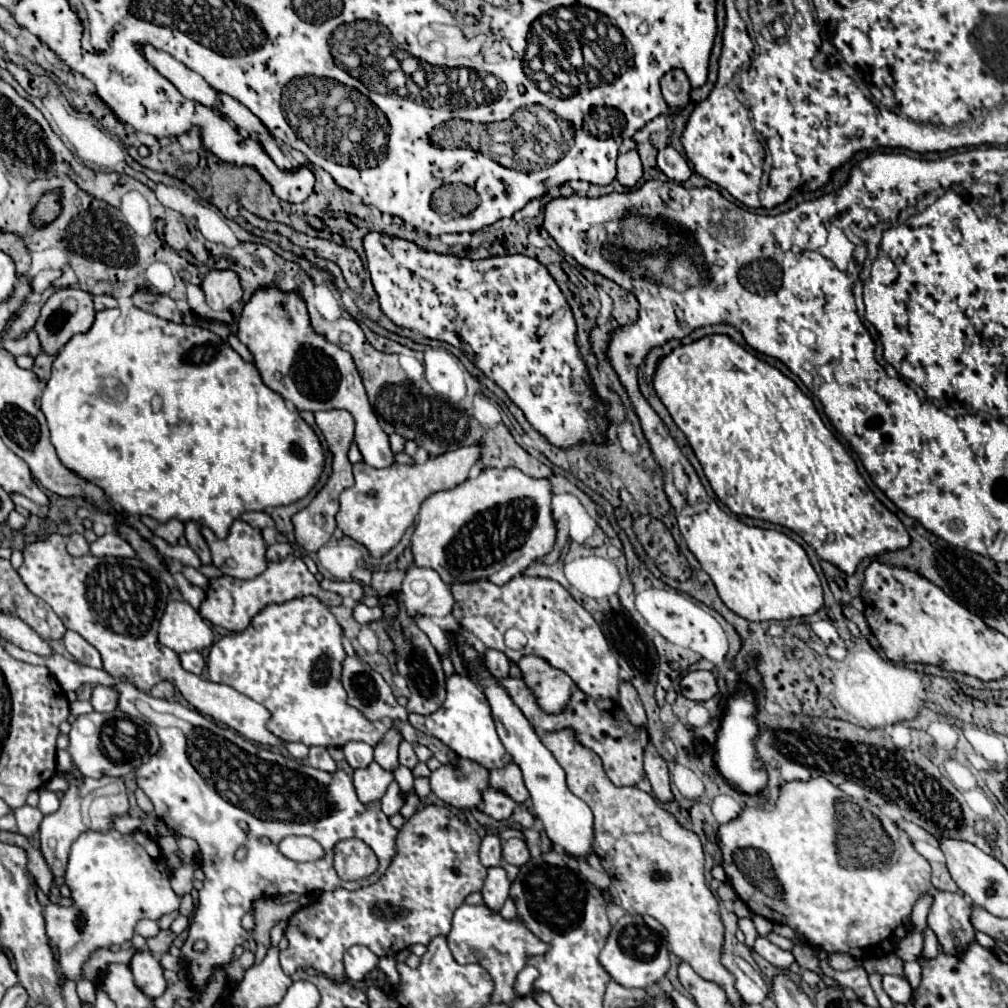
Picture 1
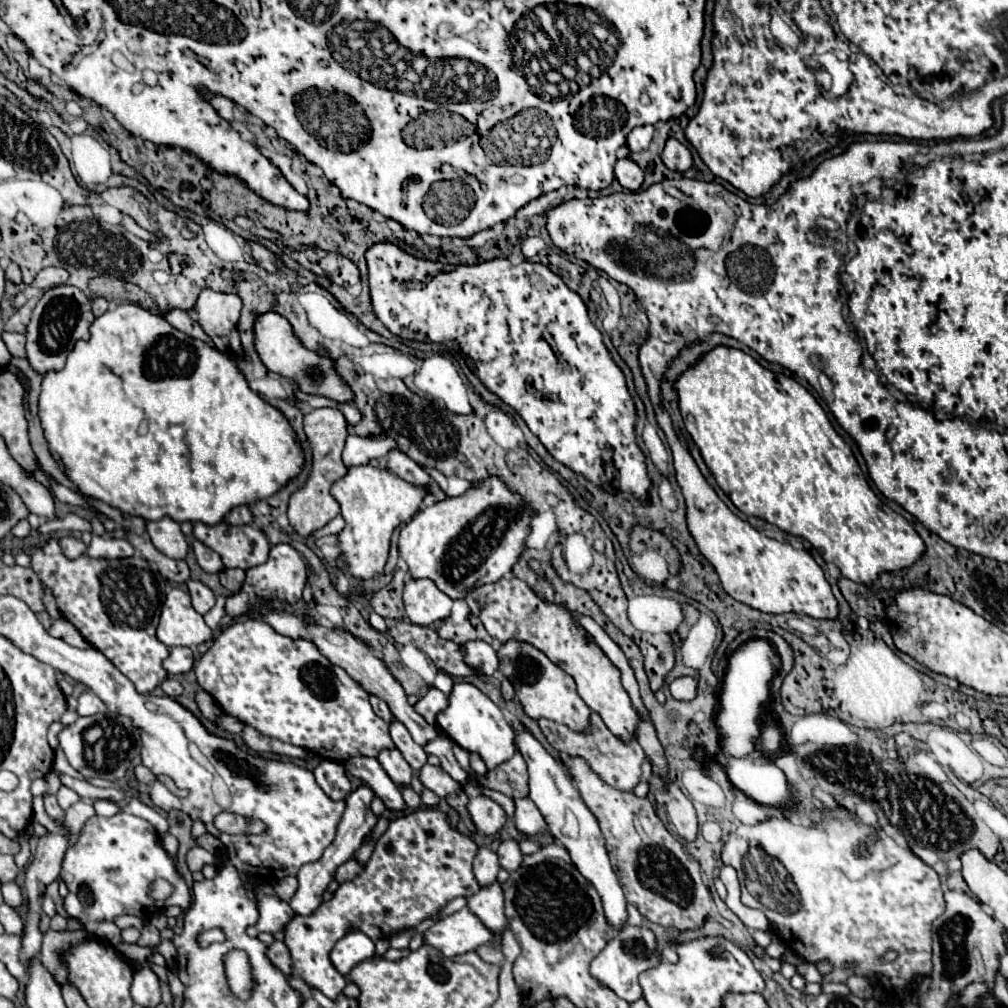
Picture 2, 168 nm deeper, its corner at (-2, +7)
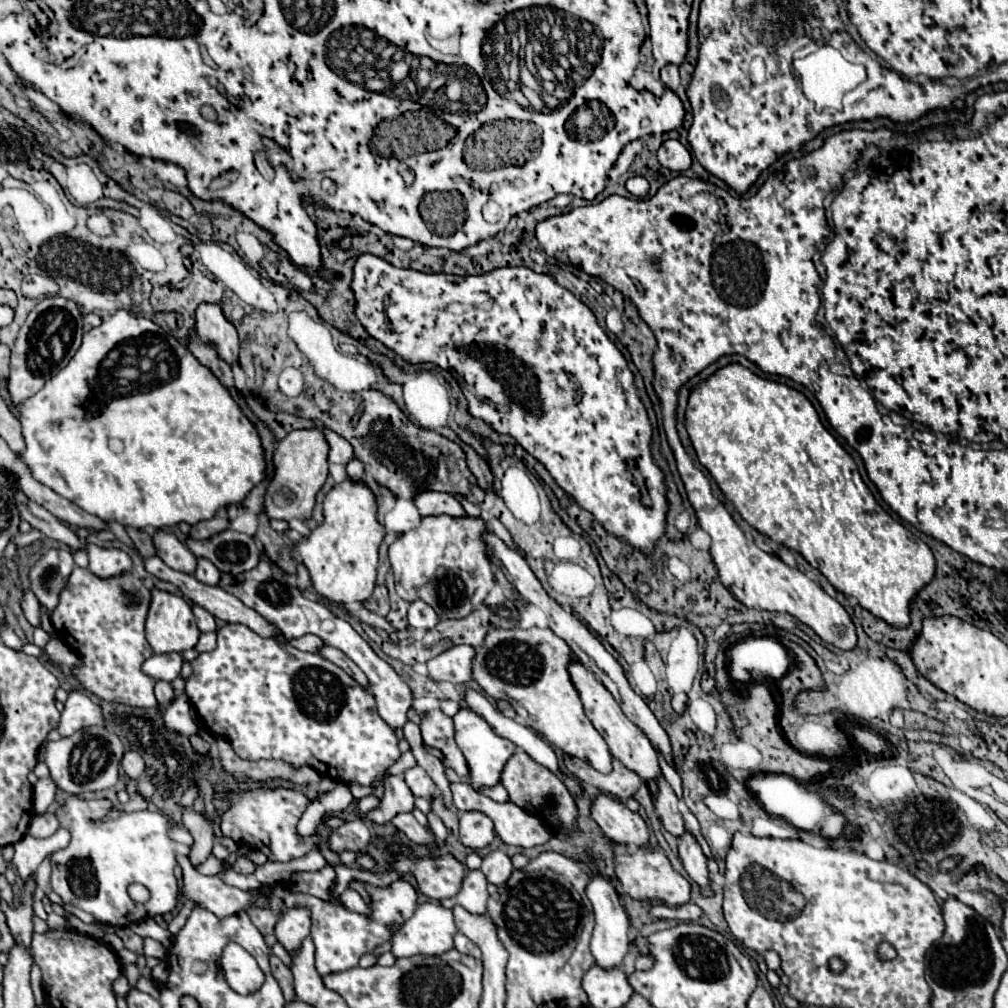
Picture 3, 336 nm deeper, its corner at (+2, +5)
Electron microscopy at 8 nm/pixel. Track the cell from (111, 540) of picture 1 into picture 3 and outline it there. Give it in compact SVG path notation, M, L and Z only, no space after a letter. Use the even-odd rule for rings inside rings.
M88 543L86 551L88 551L88 559L90 559L88 569L94 571L94 575L98 575L98 577L118 575L118 571L128 571L132 567L130 555L122 549L104 549L94 543Z

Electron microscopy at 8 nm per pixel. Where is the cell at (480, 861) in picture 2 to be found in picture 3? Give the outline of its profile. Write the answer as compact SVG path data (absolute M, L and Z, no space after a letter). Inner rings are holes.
M474 869L474 871L470 871L464 877L462 891L456 897L442 899L440 905L442 907L462 905L470 913L478 913L480 915L480 913L486 913L486 901L488 901L488 881L486 881L486 875L480 869Z

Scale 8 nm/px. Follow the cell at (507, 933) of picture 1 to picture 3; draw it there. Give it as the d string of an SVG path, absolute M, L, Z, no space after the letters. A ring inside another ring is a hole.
M434 901L420 903L414 911L414 915L402 923L400 931L392 935L392 953L394 957L412 957L416 953L422 955L442 955L450 949L454 949L454 935L458 933L458 927L454 923L452 909L444 909L442 905L436 905Z

